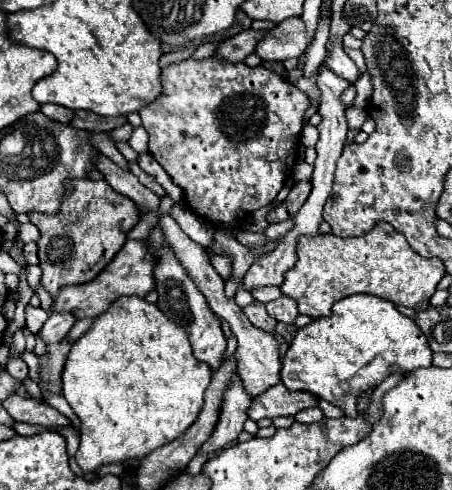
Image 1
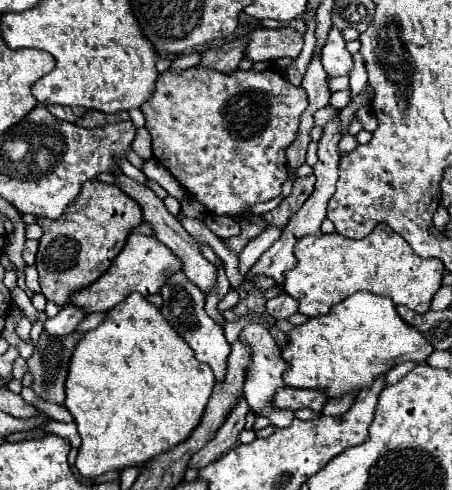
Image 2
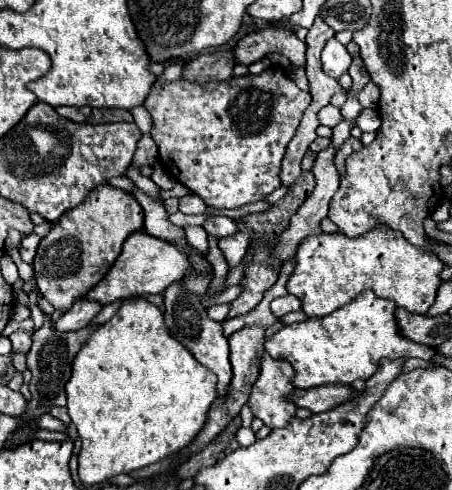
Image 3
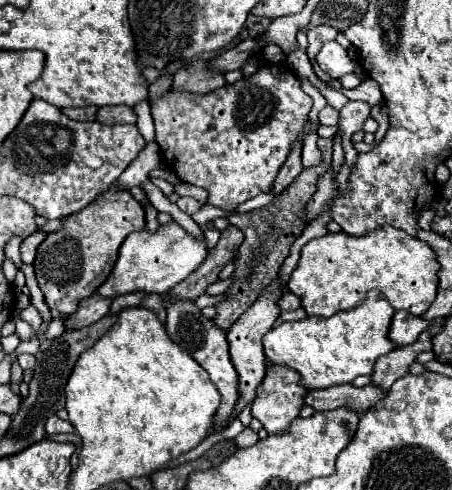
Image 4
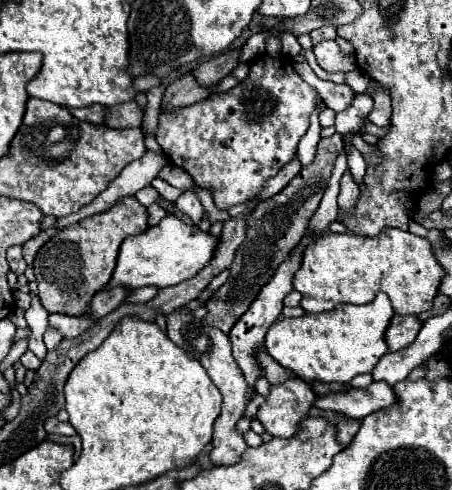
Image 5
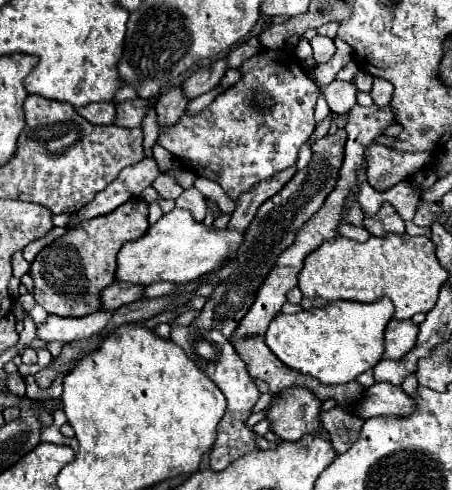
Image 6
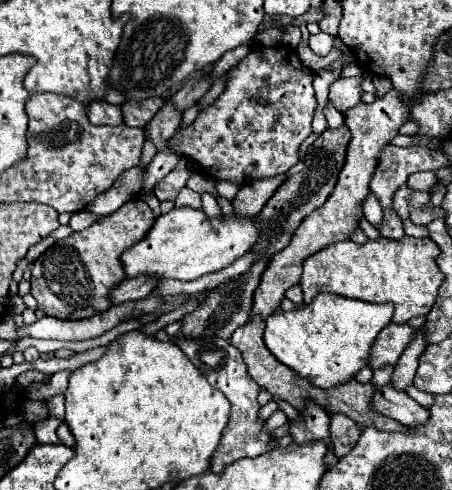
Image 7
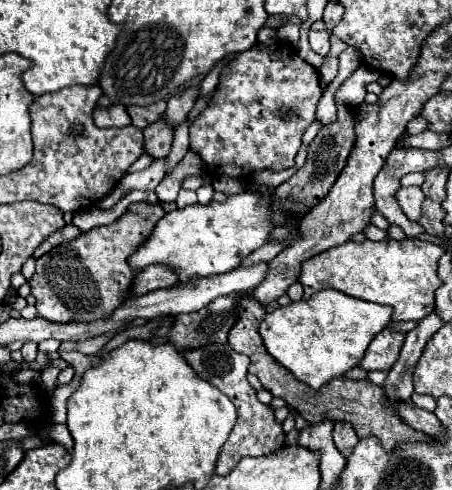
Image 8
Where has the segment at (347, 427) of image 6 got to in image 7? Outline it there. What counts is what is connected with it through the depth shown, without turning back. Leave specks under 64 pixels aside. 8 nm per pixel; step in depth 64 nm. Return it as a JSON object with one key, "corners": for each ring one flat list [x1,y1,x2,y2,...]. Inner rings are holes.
{"corners":[[332,414,330,416,330,436,334,442,336,456,340,458,354,448,354,444,360,438,360,428,352,418,344,414]]}

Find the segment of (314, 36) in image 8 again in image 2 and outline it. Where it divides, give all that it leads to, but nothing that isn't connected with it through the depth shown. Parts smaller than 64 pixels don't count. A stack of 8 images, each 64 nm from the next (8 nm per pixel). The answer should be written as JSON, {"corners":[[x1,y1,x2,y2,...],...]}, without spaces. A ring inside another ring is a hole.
{"corners":[[332,28,328,34,328,40,322,48,322,64,328,76,344,76,350,74,352,68,352,56,350,52,344,48,344,38,342,32]]}

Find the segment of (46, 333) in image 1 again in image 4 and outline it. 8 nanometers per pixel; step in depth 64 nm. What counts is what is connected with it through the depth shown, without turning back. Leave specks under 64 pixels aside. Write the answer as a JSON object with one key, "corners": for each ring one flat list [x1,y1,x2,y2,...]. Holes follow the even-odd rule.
{"corners":[[92,294,88,300,80,302,80,308,72,316,68,316,68,320,72,320,72,324,76,324,76,328,90,326,110,312,112,300,114,298,104,298,100,294]]}

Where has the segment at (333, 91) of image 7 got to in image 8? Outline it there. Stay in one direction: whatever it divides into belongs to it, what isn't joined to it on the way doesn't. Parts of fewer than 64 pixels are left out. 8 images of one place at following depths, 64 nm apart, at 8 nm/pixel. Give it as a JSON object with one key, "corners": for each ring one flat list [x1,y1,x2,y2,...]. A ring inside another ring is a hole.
{"corners":[[360,66,336,92,336,100,342,104,362,104,366,96,366,84,376,82,380,78,380,72,370,70,366,66]]}

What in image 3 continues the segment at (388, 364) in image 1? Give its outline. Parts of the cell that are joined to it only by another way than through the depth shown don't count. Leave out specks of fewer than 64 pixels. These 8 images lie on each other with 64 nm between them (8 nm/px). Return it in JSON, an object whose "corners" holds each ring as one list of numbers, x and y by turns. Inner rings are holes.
{"corners":[[364,290,356,300,324,318,308,318,298,324,282,326,266,338,264,348,272,358,288,360,294,366,294,386,304,390,324,384,352,384,358,378,370,378,382,358,414,356,432,360,436,354,434,348,404,340,398,334,394,310,396,304,392,304,392,300,378,298,372,290]]}

